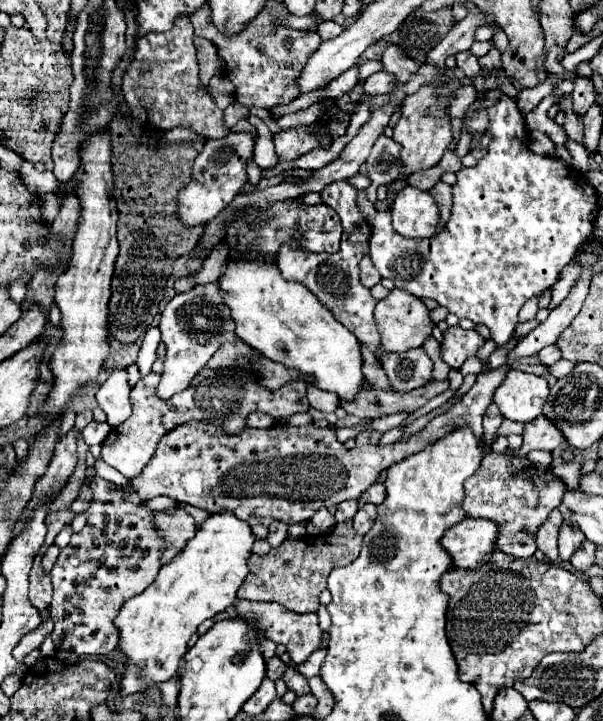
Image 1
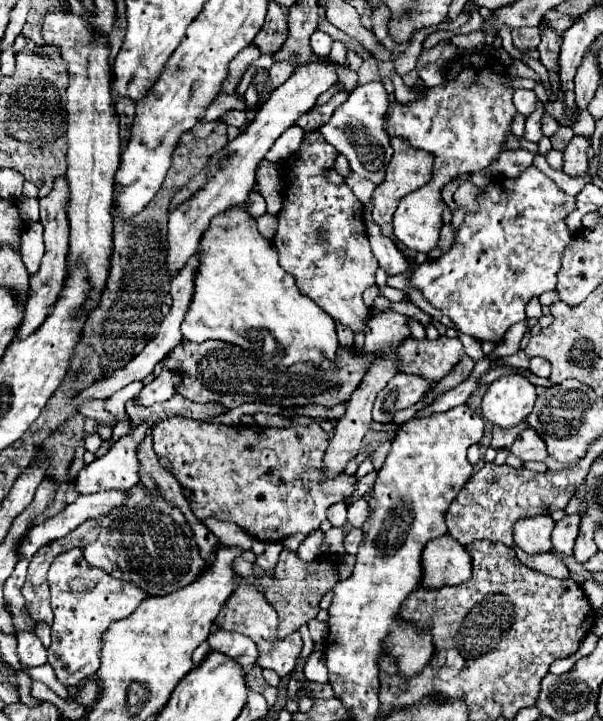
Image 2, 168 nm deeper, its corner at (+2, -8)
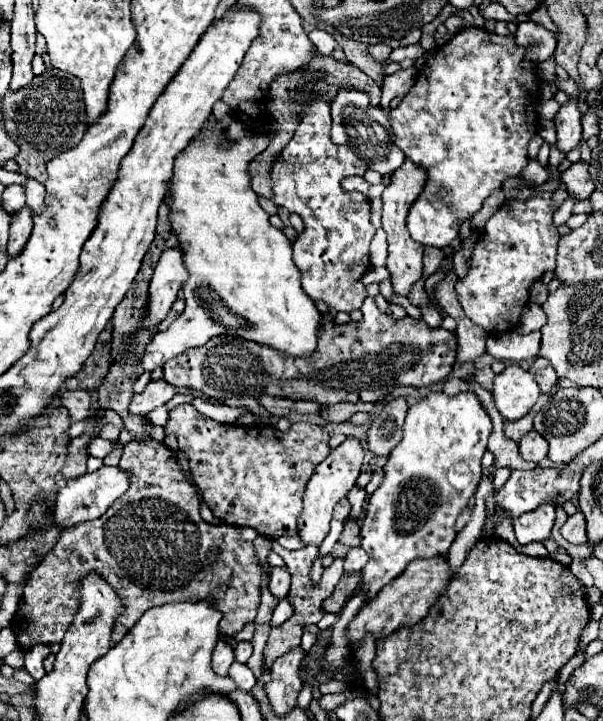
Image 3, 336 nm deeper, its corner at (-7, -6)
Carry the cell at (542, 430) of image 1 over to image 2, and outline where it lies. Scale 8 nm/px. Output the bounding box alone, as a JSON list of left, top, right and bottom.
[510,427,548,461]

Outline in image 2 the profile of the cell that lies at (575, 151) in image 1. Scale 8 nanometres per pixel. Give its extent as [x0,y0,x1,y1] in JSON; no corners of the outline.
[550,127,574,151]

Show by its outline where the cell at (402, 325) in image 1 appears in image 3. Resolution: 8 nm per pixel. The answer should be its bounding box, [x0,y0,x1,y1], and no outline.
[297,437,363,547]

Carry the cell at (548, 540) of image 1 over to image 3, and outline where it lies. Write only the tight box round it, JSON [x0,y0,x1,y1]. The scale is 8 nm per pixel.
[513,503,555,545]

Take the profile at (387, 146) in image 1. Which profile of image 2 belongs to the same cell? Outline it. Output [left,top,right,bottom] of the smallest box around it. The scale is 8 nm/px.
[320,81,392,185]

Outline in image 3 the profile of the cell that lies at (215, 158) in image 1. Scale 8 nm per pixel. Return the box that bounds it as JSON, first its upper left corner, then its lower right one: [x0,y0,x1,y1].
[145,247,187,327]

